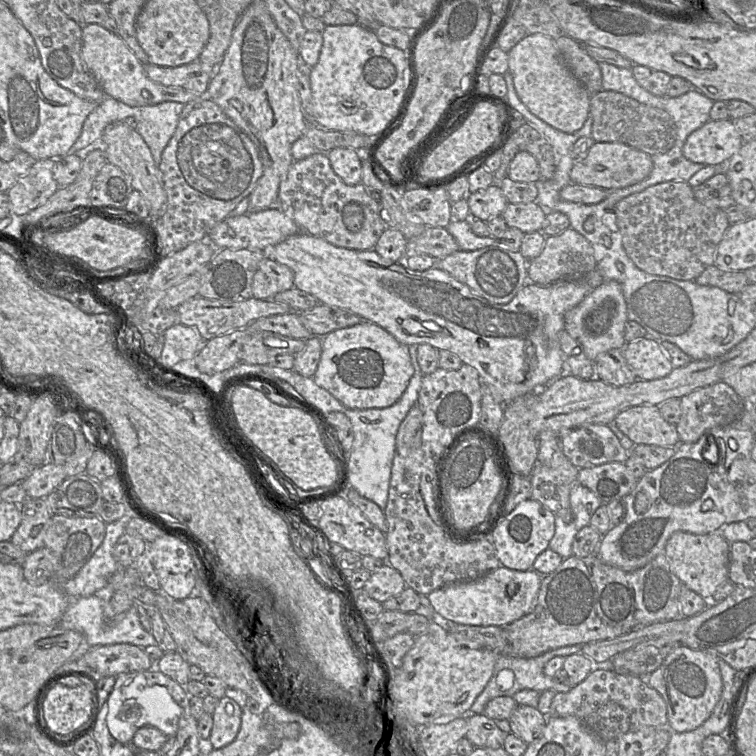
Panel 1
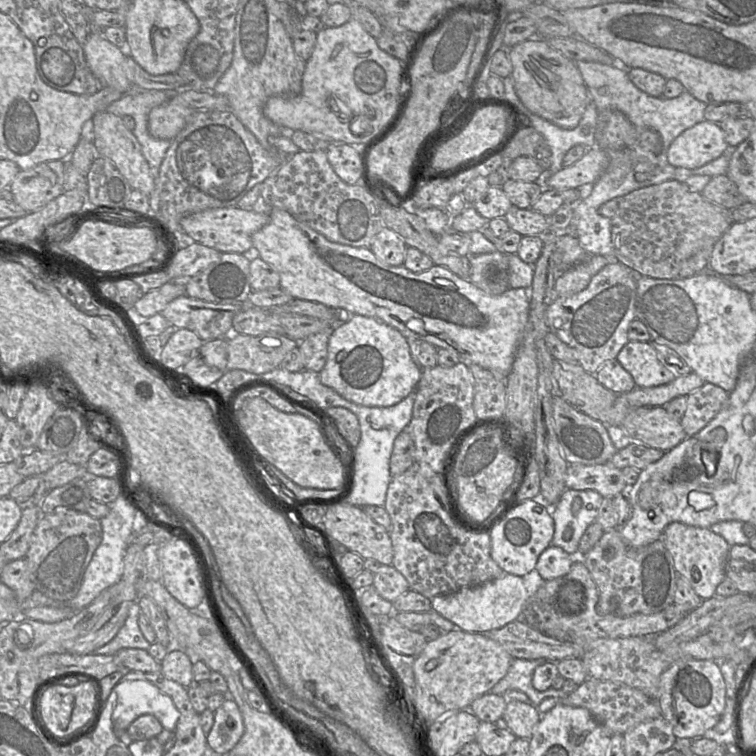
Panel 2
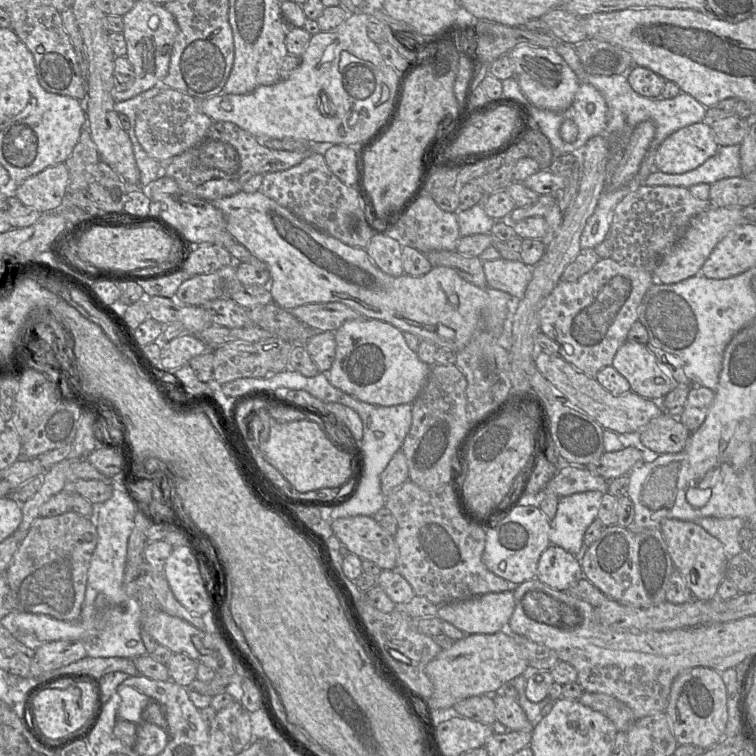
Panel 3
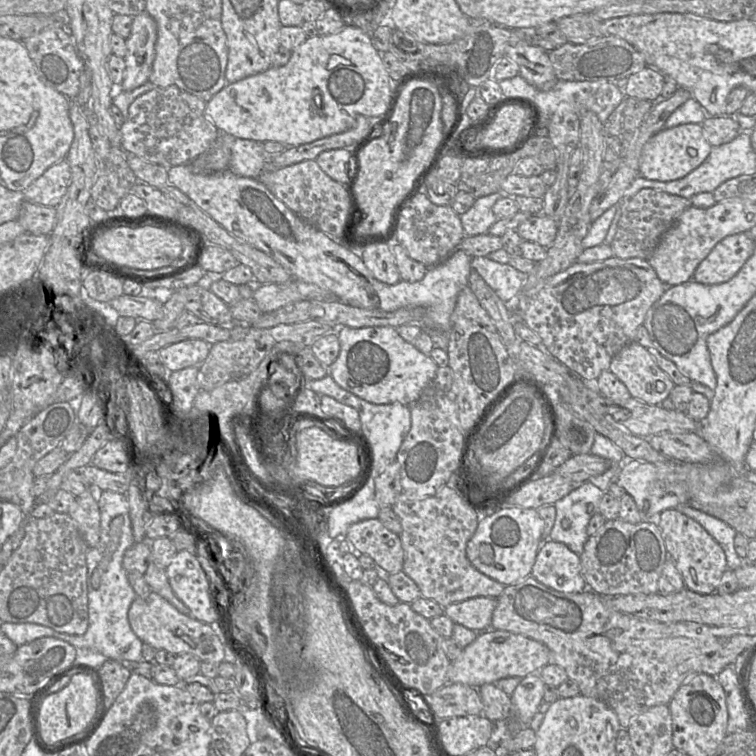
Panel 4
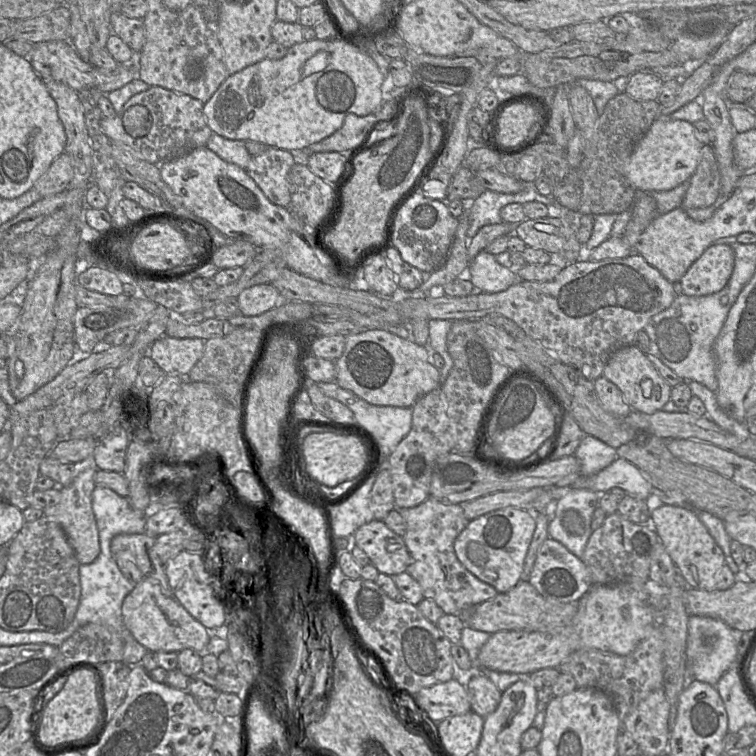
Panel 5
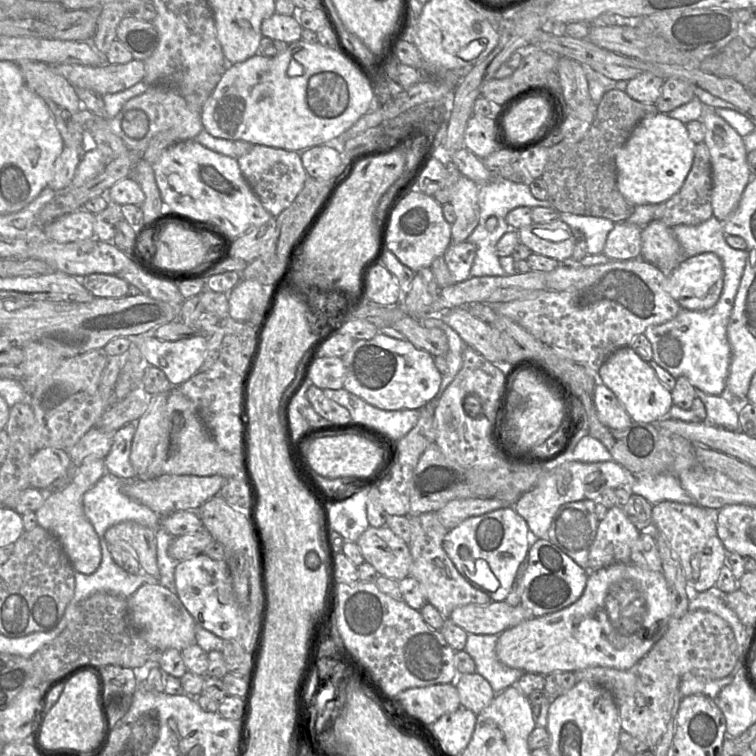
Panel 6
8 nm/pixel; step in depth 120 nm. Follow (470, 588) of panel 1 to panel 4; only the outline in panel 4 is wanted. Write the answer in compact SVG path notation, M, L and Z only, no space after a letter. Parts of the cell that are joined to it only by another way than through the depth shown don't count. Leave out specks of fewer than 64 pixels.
M474 597L453 603L444 608L444 614L454 623L476 632L491 628L492 615L497 605L497 598Z

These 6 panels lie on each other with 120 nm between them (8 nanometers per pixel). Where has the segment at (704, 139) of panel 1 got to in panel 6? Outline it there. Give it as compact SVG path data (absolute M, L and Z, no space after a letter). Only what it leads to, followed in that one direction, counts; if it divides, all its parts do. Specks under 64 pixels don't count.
M660 112L644 118L615 156L619 192L634 206L666 202L683 185L692 166L695 145L681 121Z

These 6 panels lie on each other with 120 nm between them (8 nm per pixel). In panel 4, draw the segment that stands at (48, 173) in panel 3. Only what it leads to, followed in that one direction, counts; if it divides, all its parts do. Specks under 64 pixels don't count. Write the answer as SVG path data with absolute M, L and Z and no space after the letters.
M65 159L50 166L25 190L26 201L56 207L67 191L71 168Z

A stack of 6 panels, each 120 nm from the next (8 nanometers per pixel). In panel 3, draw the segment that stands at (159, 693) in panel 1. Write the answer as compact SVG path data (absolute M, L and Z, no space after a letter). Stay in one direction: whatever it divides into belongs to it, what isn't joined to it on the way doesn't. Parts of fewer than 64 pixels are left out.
M121 684L117 688L117 693L121 697L117 720L121 719L135 724L144 720L165 729L167 733L167 721L163 709L156 701L130 687L121 689Z

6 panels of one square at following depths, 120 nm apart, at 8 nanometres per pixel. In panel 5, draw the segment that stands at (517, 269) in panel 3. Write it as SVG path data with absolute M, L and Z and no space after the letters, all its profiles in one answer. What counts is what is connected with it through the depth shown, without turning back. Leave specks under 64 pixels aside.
M485 250L479 252L466 272L476 291L497 293L508 289L520 280L517 273L500 265L495 256Z

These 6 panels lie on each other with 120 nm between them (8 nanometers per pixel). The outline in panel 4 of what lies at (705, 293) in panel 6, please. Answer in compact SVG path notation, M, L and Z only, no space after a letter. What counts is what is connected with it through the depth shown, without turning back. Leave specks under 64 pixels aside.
M745 232L725 237L699 263L692 280L704 285L729 281L753 254L754 246Z

